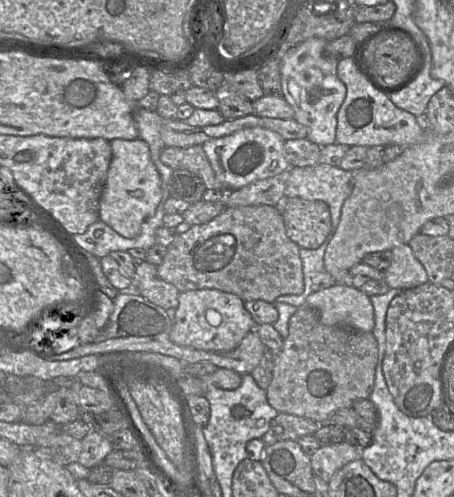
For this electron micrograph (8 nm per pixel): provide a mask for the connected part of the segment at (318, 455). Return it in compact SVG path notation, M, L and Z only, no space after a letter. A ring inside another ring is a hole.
M348 442L322 445L311 457L313 474L330 481L334 473L359 458L359 450Z

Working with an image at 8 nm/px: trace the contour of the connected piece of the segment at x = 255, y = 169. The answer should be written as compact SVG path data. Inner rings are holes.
M262 127L241 129L233 134L202 144L217 179L227 190L242 188L254 181L273 177L290 168L284 156L285 140Z

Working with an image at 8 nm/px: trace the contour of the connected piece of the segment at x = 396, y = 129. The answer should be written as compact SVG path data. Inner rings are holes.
M351 57L338 61L337 75L346 86L346 96L337 113L335 143L368 148L393 144L406 148L425 140L423 120L398 108L390 100L390 95L376 90L358 72Z

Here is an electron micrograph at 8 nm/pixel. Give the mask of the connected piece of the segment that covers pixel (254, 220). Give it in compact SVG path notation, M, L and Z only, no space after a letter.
M270 205L227 207L211 221L193 225L178 234L167 246L163 262L157 266L158 276L173 284L179 292L217 289L239 296L243 301L264 300L274 303L281 295L301 294L304 290L300 247L287 235L279 207Z

